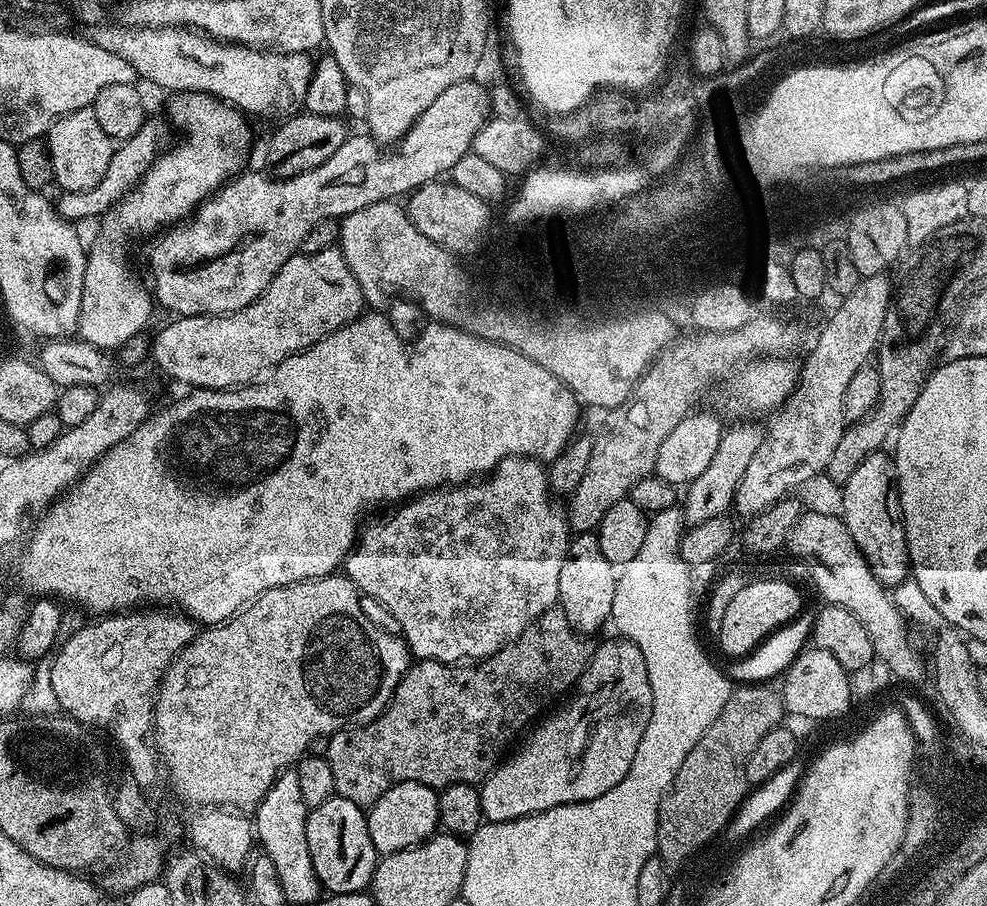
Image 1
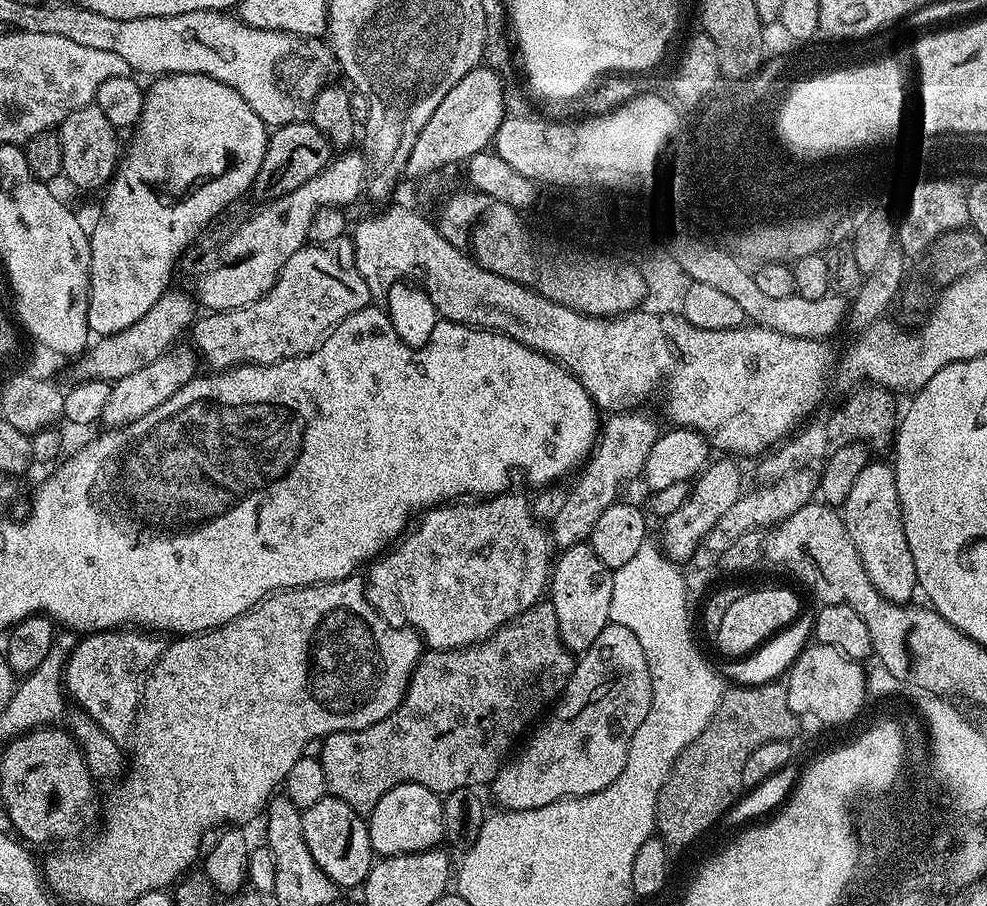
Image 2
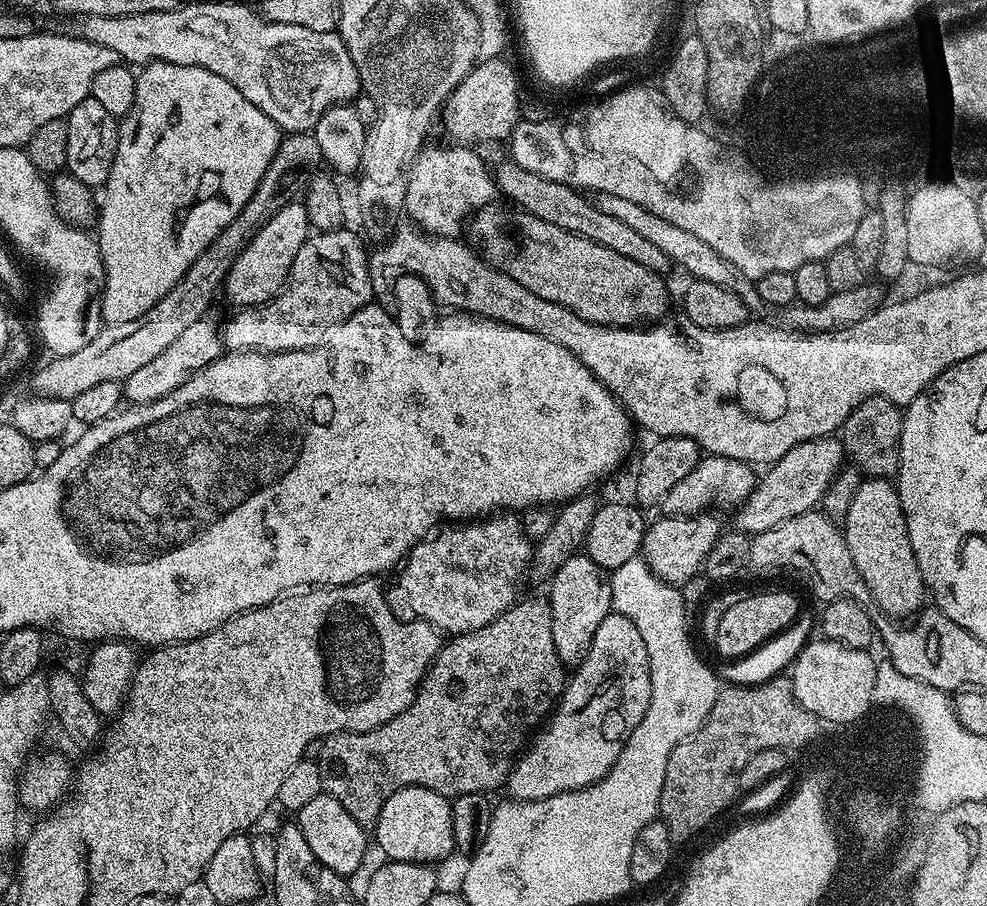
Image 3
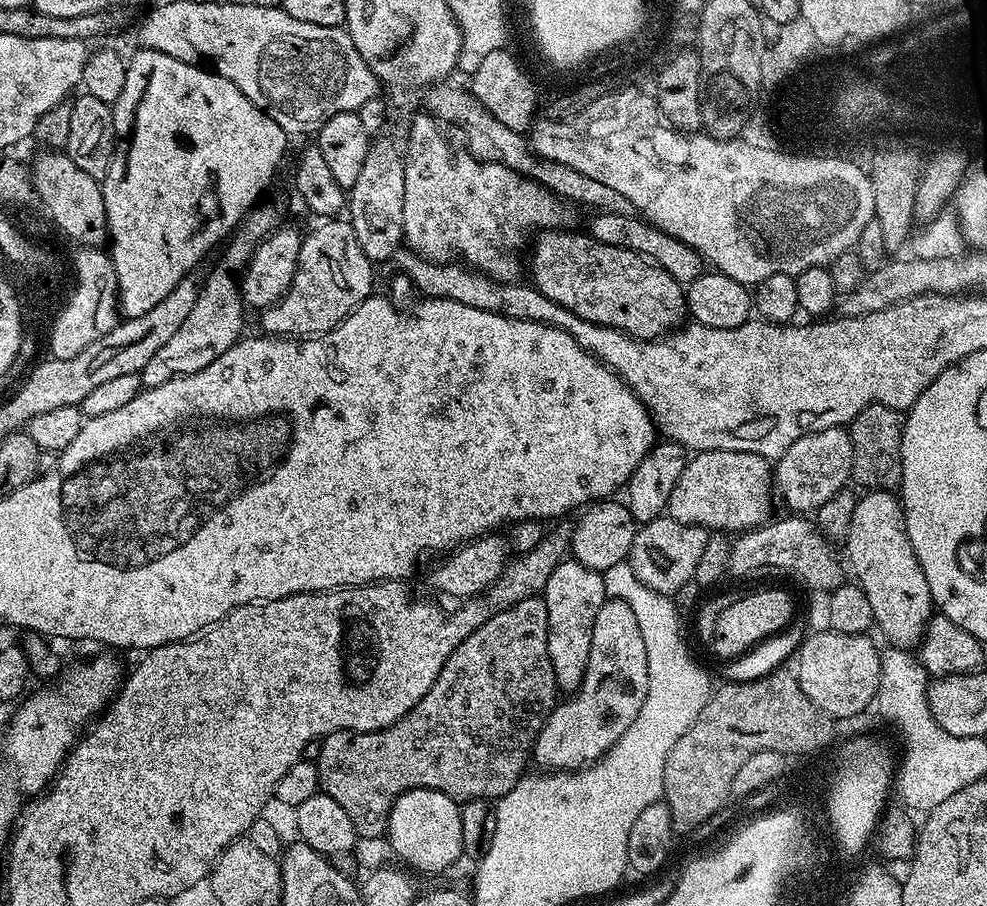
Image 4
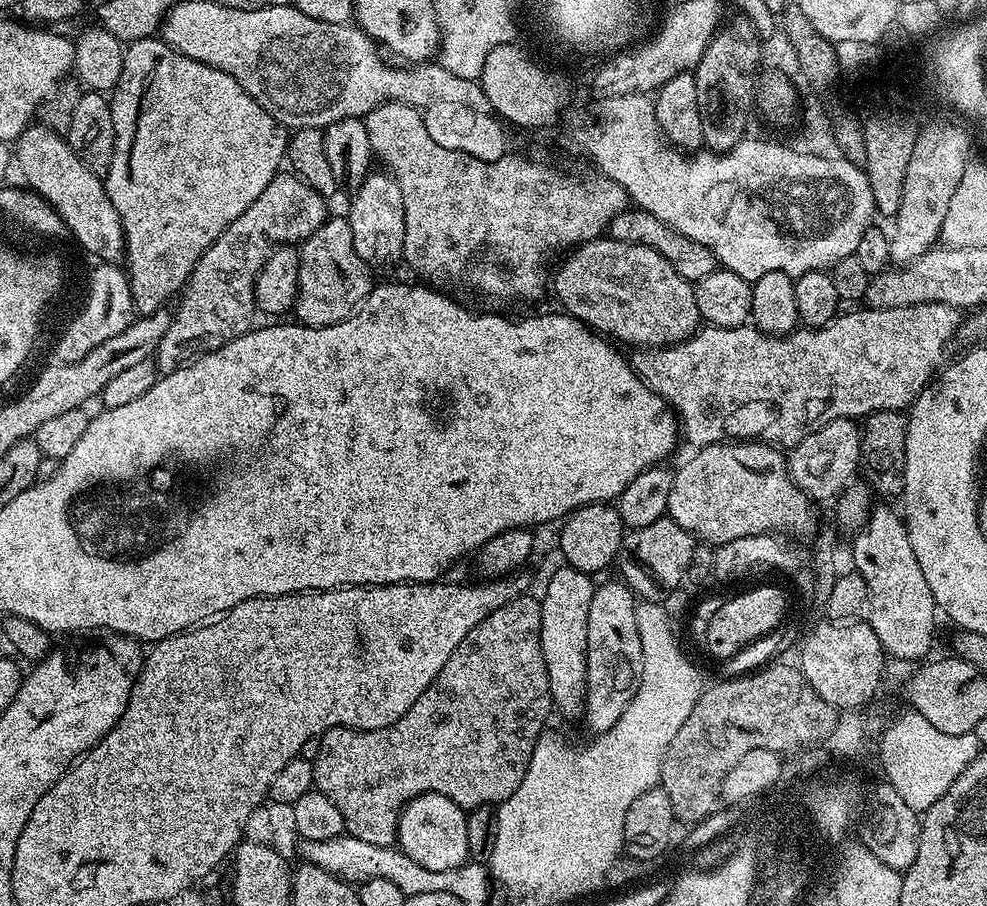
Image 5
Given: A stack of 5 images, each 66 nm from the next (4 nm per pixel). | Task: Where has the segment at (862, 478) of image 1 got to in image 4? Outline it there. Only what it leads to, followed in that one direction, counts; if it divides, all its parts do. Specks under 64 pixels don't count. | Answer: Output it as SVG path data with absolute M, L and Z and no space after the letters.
M868 490L863 495L857 499L850 518L846 564L856 575L853 576L855 583L859 584L866 598L870 598L875 627L880 627L887 643L894 648L912 650L923 641L924 630L934 615L930 586L926 586L926 574L922 574L922 566L918 566L914 546L910 546L904 505L890 492Z

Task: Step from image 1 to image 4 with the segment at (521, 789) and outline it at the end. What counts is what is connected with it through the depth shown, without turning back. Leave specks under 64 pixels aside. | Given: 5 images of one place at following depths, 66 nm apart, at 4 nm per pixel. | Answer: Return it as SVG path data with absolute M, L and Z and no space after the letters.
M605 599L602 610L598 610L598 618L594 618L594 630L590 638L590 662L586 666L586 674L582 686L575 694L563 702L557 703L552 713L545 720L542 730L536 736L536 745L530 756L541 764L541 769L552 772L571 772L587 765L595 764L601 756L607 754L622 738L634 722L638 710L644 705L648 689L648 663L646 662L646 642L642 642L642 630L638 630L638 621L625 600Z

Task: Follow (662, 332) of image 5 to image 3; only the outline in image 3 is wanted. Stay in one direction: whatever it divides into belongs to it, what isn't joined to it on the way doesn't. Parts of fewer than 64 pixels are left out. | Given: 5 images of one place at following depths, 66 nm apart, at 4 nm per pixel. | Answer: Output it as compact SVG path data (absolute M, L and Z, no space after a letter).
M493 202L487 204L485 208L477 208L474 215L467 221L466 236L470 241L471 247L478 250L479 255L483 256L493 268L497 268L500 272L510 274L510 278L514 278L514 282L519 282L522 286L526 286L526 290L530 290L530 294L534 294L538 298L546 298L546 302L558 302L558 306L566 306L574 314L578 314L578 318L582 318L586 322L594 322L595 324L610 324L614 328L626 328L629 326L640 326L645 322L656 322L665 315L664 312L668 308L668 292L664 289L661 273L646 270L646 266L638 266L638 262L633 262L630 258L622 258L622 254L614 254L614 250L606 250L606 246L598 246L594 242L590 242L590 238L582 238L578 234L574 234L570 230L562 230L562 226L554 226L550 222L542 222L542 218L532 216L523 210L513 211L513 216L504 208L499 208L499 203Z

